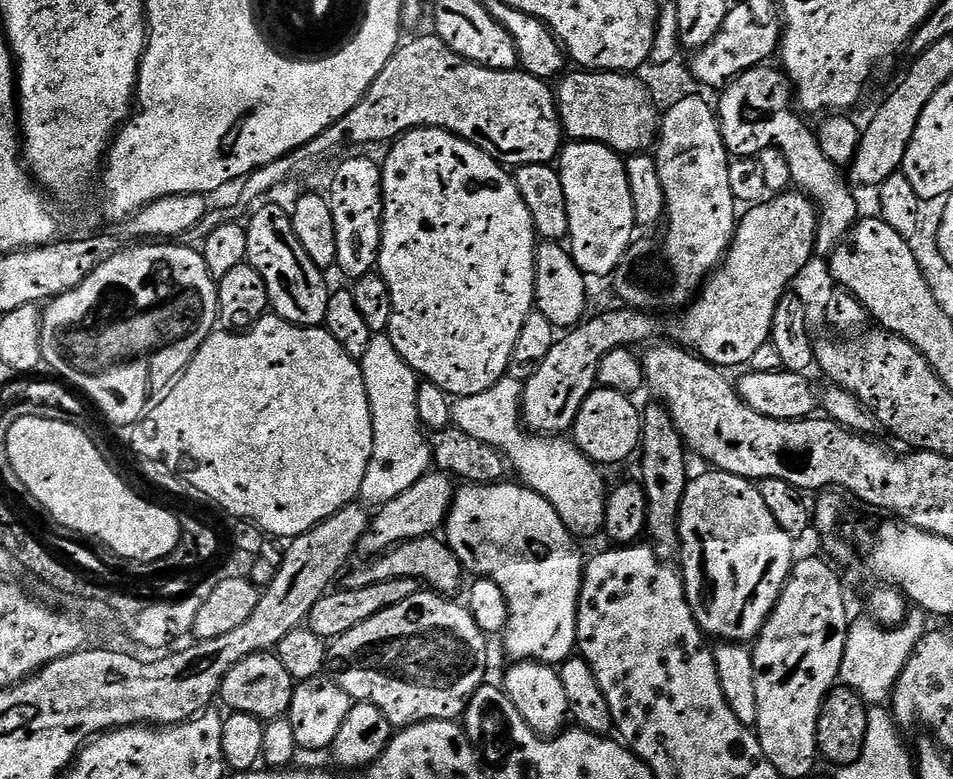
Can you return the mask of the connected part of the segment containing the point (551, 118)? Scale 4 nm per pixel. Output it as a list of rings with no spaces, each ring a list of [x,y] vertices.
[[[435,34],[420,36],[417,40],[401,43],[396,53],[386,62],[382,74],[374,78],[374,82],[366,90],[366,94],[338,122],[334,122],[318,138],[310,138],[294,151],[287,152],[282,158],[254,170],[244,177],[240,192],[240,200],[244,204],[255,205],[259,196],[280,188],[291,182],[295,176],[302,176],[312,171],[322,160],[328,159],[335,152],[348,148],[351,144],[384,144],[395,141],[412,128],[441,128],[453,132],[464,140],[478,146],[486,154],[499,160],[505,166],[522,164],[552,164],[562,151],[562,129],[560,127],[560,111],[556,109],[556,97],[553,89],[523,70],[490,70],[481,64],[462,62],[462,57],[447,48]]]

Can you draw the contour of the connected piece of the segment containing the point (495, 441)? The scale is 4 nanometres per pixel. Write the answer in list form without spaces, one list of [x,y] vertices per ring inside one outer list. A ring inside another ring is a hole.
[[[504,376],[480,394],[457,397],[451,403],[451,421],[470,437],[499,449],[509,467],[518,474],[517,479],[554,506],[569,532],[581,534],[586,530],[601,529],[606,499],[601,471],[573,441],[562,436],[528,432],[523,426],[520,410],[522,396],[523,381]]]

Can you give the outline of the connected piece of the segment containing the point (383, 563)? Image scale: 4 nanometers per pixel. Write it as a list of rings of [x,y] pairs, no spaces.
[[[436,534],[423,536],[417,540],[408,540],[404,544],[397,544],[396,547],[371,557],[367,562],[364,562],[361,568],[356,568],[352,573],[350,572],[343,577],[345,580],[342,580],[345,588],[361,588],[362,586],[370,586],[374,582],[390,582],[390,578],[414,578],[427,585],[431,591],[441,594],[456,594],[452,592],[459,590],[460,579],[466,576],[466,569],[459,558],[453,554],[447,543]]]

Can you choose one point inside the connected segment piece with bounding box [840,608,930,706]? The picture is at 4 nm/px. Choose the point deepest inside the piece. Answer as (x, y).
(875, 655)

